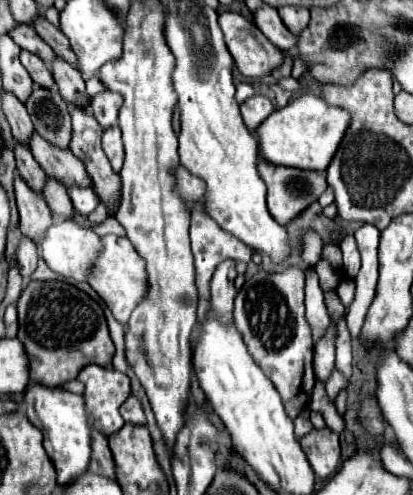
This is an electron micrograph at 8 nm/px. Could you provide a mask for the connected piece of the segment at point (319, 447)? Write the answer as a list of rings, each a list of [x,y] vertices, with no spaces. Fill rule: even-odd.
[[[324,427],[324,429],[312,429],[300,439],[302,451],[306,453],[316,477],[326,479],[332,477],[338,471],[340,465],[340,443],[338,435]]]

